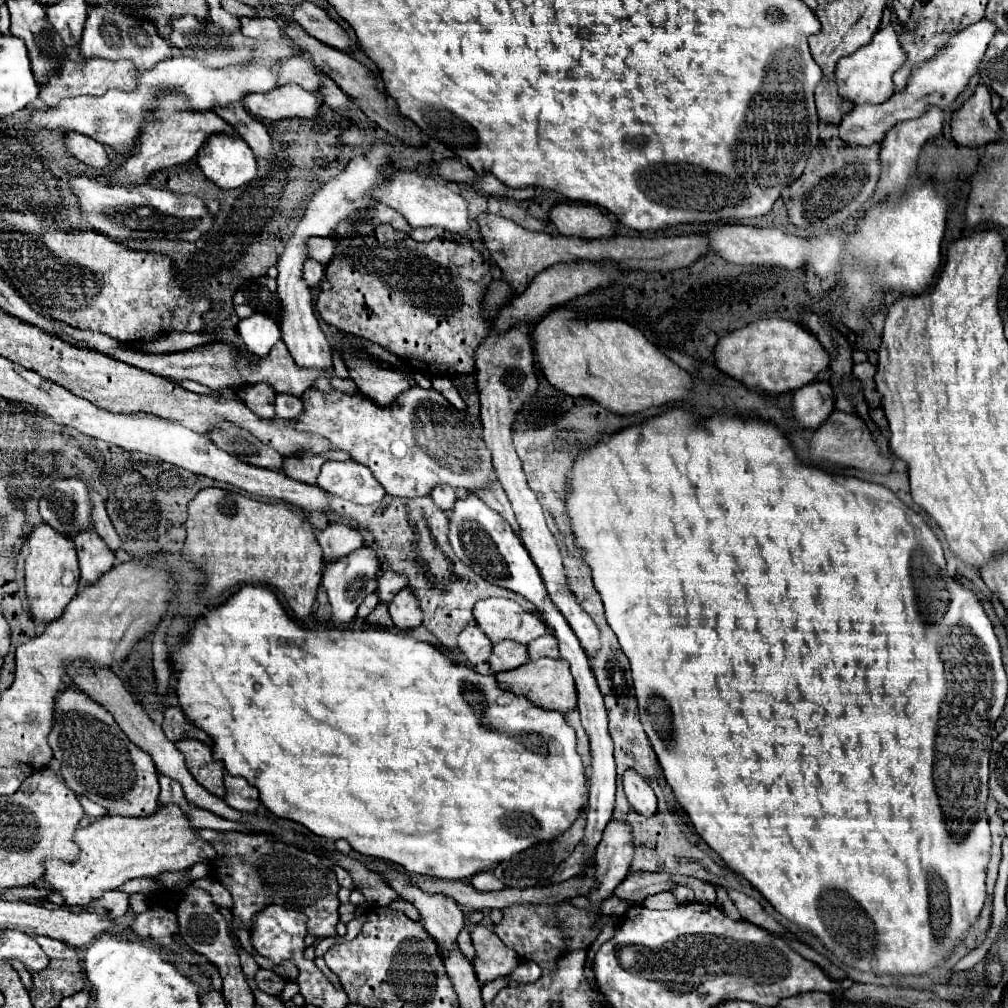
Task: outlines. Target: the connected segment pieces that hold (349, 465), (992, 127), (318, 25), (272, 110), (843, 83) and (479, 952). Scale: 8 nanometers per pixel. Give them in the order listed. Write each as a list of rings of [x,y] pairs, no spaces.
[[[325,461],[317,485],[331,495],[363,505],[377,503],[385,497],[385,489],[371,475],[369,467],[357,461]]]
[[[979,85],[973,97],[953,113],[951,133],[961,147],[983,147],[999,141],[999,123],[991,109],[989,89]]]
[[[305,1],[305,3],[295,5],[291,17],[317,41],[321,41],[321,43],[325,43],[325,45],[329,45],[333,49],[339,49],[343,53],[351,53],[349,35],[321,7]]]
[[[281,85],[269,93],[247,95],[245,107],[263,119],[313,119],[323,115],[321,103],[315,93],[305,91],[299,85]]]
[[[893,23],[881,27],[875,37],[871,39],[869,45],[861,47],[859,51],[855,51],[849,57],[839,59],[837,63],[837,85],[839,85],[839,93],[845,99],[851,99],[855,105],[861,103],[883,103],[893,95],[893,73],[907,61],[907,53],[903,49],[903,45],[899,43],[899,33],[895,31]]]
[[[481,923],[473,925],[471,941],[475,947],[473,967],[475,967],[475,973],[477,973],[477,979],[481,985],[489,983],[497,977],[509,975],[519,965],[517,953],[511,951],[509,947],[505,947],[503,941],[493,931],[483,927]]]

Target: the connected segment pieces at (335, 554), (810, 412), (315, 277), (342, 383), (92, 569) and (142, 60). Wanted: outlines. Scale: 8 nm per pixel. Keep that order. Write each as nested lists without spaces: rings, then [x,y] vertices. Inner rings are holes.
[[[331,523],[317,535],[317,543],[323,549],[325,563],[335,563],[341,557],[363,547],[363,537],[359,531],[351,529],[345,523]]]
[[[809,383],[793,395],[793,417],[805,429],[817,429],[833,411],[835,399],[827,383]]]
[[[307,259],[305,267],[303,267],[303,279],[307,281],[307,285],[309,285],[311,289],[315,289],[315,287],[321,283],[323,273],[325,273],[325,267],[323,267],[321,263],[315,263],[313,259]]]
[[[331,373],[331,383],[335,383],[335,389],[337,389],[337,391],[343,391],[343,393],[347,393],[347,395],[359,393],[359,391],[357,391],[357,385],[355,385],[351,379],[339,379],[335,373]]]
[[[83,531],[73,539],[79,557],[81,583],[95,585],[101,575],[105,575],[115,565],[115,555],[111,555],[109,547],[95,535],[95,531]]]
[[[91,7],[87,15],[87,25],[83,39],[79,43],[79,63],[89,59],[107,59],[107,61],[131,61],[137,69],[151,69],[161,61],[173,57],[173,47],[159,39],[153,23],[143,23],[143,19],[131,19],[127,15],[109,13],[101,7]]]

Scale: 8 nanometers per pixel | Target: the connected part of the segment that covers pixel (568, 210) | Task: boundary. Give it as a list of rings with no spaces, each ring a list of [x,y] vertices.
[[[561,203],[551,209],[551,221],[565,237],[579,239],[609,239],[615,235],[613,223],[597,207]]]

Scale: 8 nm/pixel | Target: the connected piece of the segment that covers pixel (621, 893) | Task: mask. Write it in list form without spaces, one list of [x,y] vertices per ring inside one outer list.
[[[627,875],[615,895],[629,905],[641,905],[645,897],[663,891],[663,875]]]

